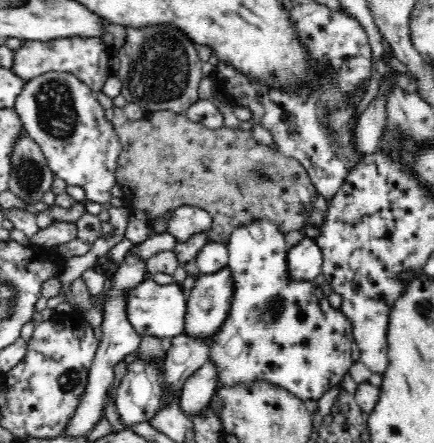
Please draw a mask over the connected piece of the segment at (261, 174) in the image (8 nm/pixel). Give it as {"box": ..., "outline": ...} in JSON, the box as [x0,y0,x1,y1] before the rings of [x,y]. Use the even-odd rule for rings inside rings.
{"box":[111,108,316,244],"outline":[[[115,108],[114,118],[111,119],[114,125],[114,131],[118,133],[120,137],[120,143],[122,143],[122,151],[118,156],[118,168],[116,170],[116,182],[121,187],[123,192],[124,205],[128,210],[141,210],[146,211],[150,215],[150,219],[155,220],[157,217],[162,216],[165,212],[169,212],[169,216],[174,209],[177,209],[182,205],[190,205],[205,210],[212,219],[211,228],[208,232],[209,241],[215,241],[216,243],[228,244],[228,237],[230,233],[240,224],[245,225],[252,221],[259,221],[260,219],[268,219],[278,226],[280,232],[284,234],[292,231],[302,231],[304,223],[306,222],[307,210],[309,204],[316,194],[316,188],[311,182],[311,178],[307,175],[305,168],[295,159],[285,154],[282,154],[276,146],[266,146],[259,143],[254,137],[251,131],[245,131],[240,128],[232,129],[228,127],[222,127],[218,130],[210,130],[203,124],[194,122],[187,118],[187,116],[178,113],[172,113],[169,111],[159,111],[154,113],[149,112],[144,119],[141,120],[129,120],[124,114],[123,108]]]}

